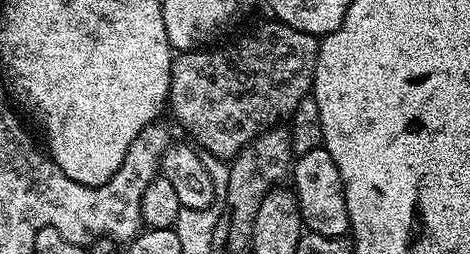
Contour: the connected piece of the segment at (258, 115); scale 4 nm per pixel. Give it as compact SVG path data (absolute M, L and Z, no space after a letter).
M270 18L267 24L252 29L243 40L227 48L202 46L193 51L179 51L170 66L169 111L174 111L175 118L190 131L189 139L203 153L208 152L206 154L211 157L229 161L255 136L275 122L289 118L300 98L311 95L319 43L319 37L304 30L296 30L277 18Z

